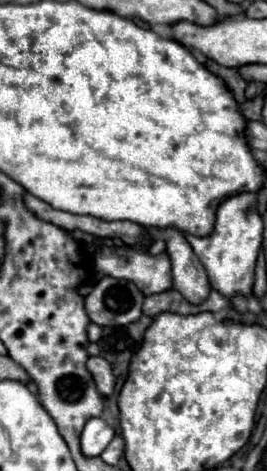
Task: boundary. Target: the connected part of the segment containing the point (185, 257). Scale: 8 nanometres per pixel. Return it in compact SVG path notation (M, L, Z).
M167 228L165 242L167 242L165 252L169 254L171 260L173 288L179 290L183 298L187 298L191 304L201 304L211 290L203 264L199 262L197 254L191 250L181 230Z

